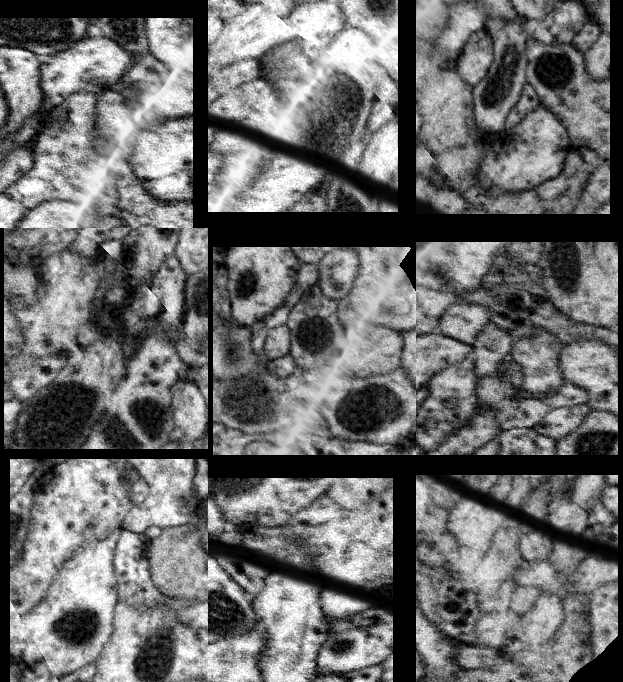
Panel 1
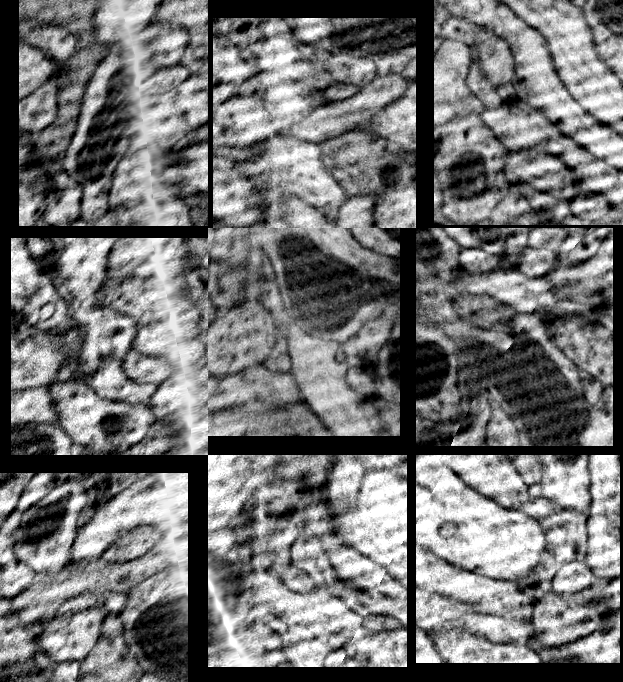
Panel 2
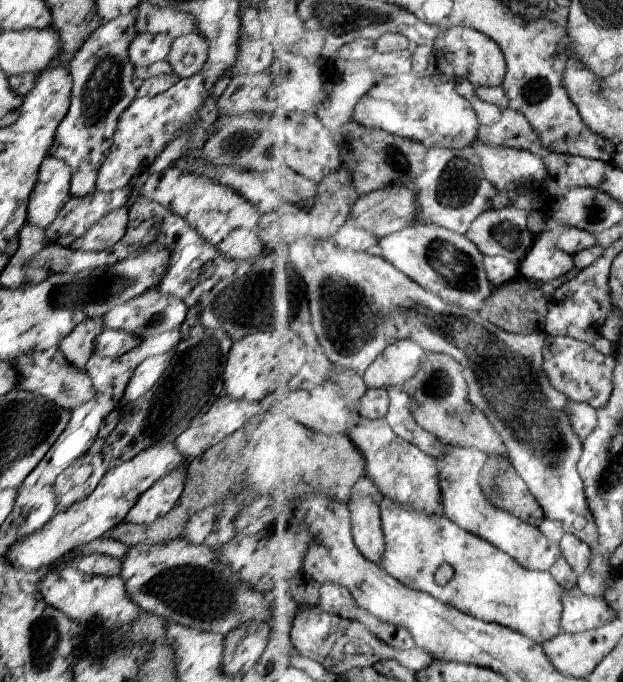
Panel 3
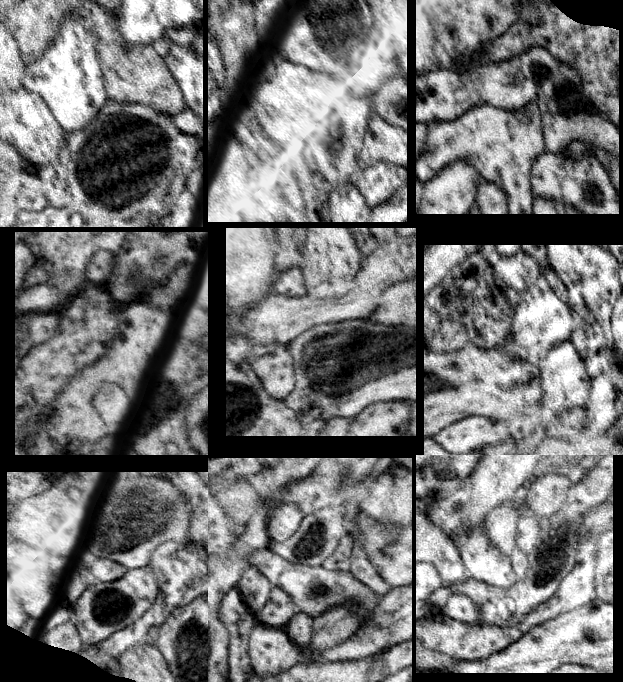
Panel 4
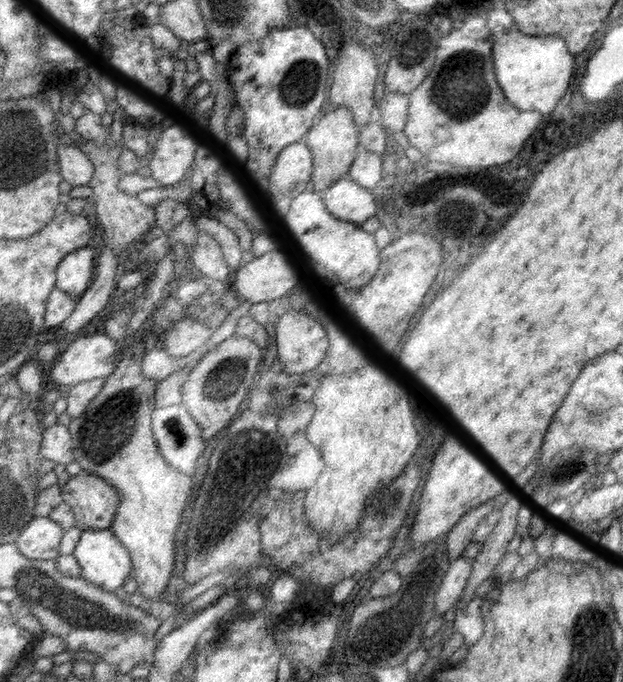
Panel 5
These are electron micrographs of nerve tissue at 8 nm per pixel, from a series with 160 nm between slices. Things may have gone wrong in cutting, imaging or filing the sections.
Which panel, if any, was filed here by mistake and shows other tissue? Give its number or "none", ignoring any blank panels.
5

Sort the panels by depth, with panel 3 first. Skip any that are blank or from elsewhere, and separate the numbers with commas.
3, 2, 4, 1

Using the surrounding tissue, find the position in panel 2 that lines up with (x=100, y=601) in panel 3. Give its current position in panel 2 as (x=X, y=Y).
(x=75, y=642)

